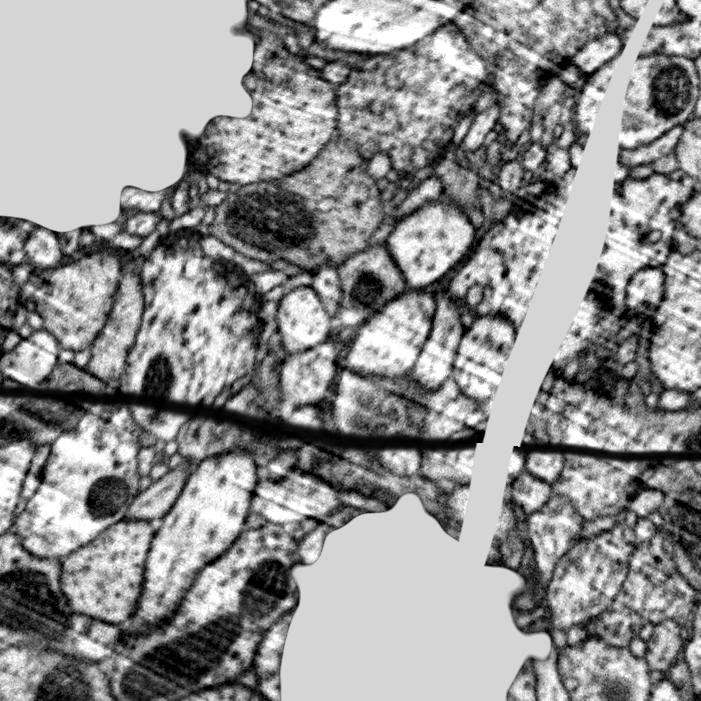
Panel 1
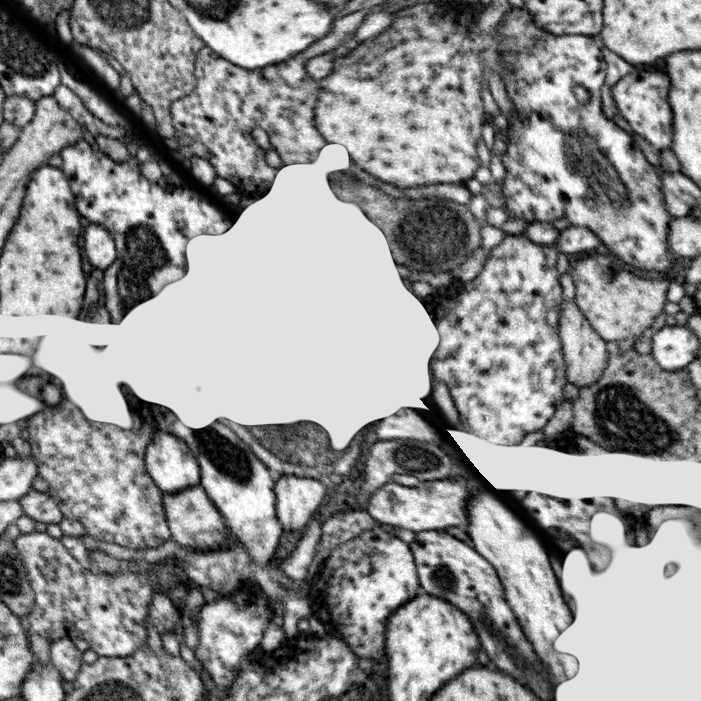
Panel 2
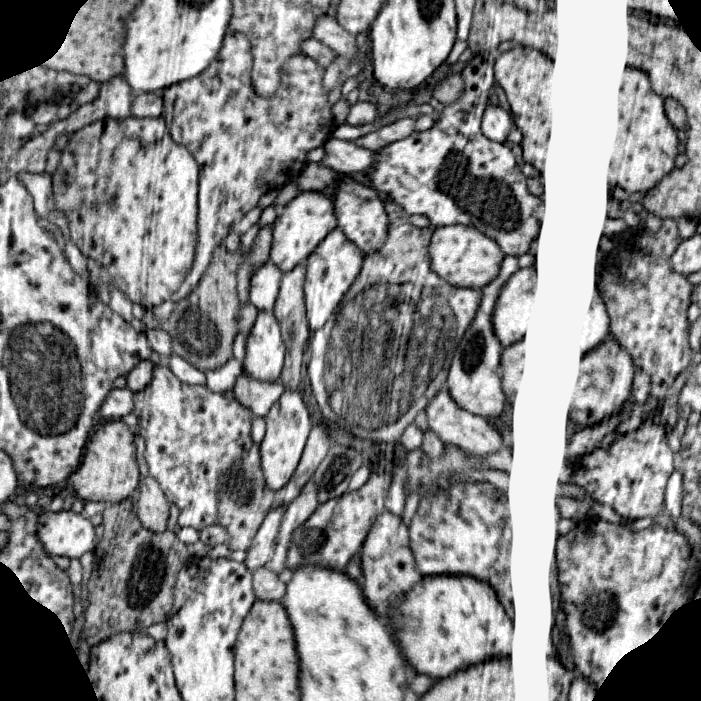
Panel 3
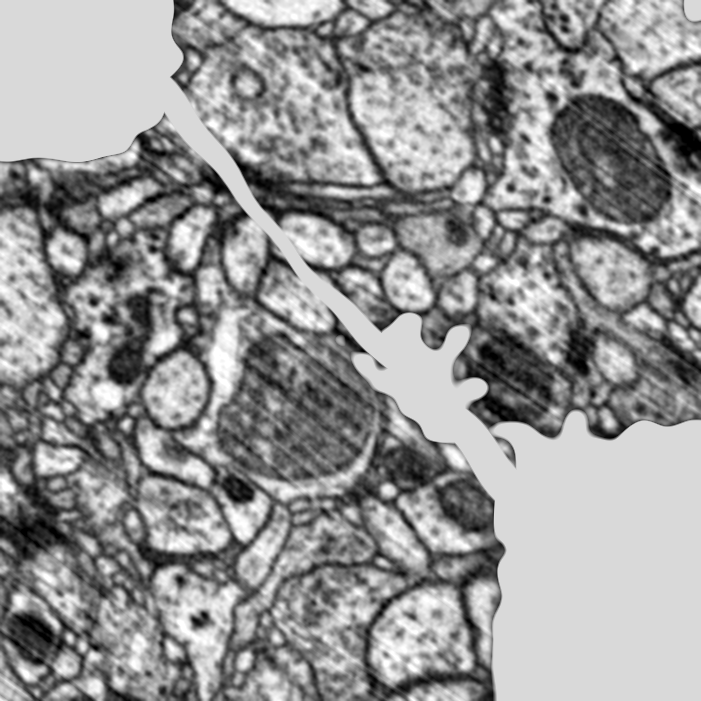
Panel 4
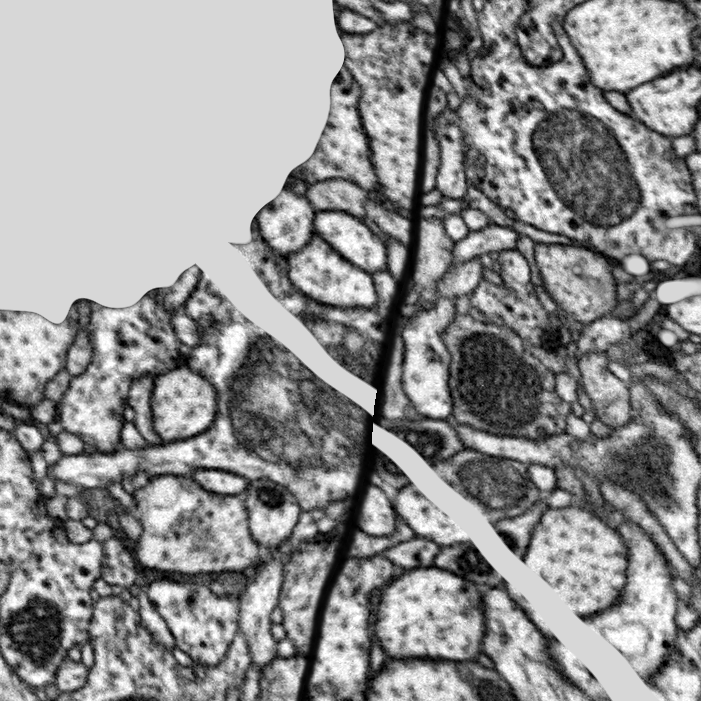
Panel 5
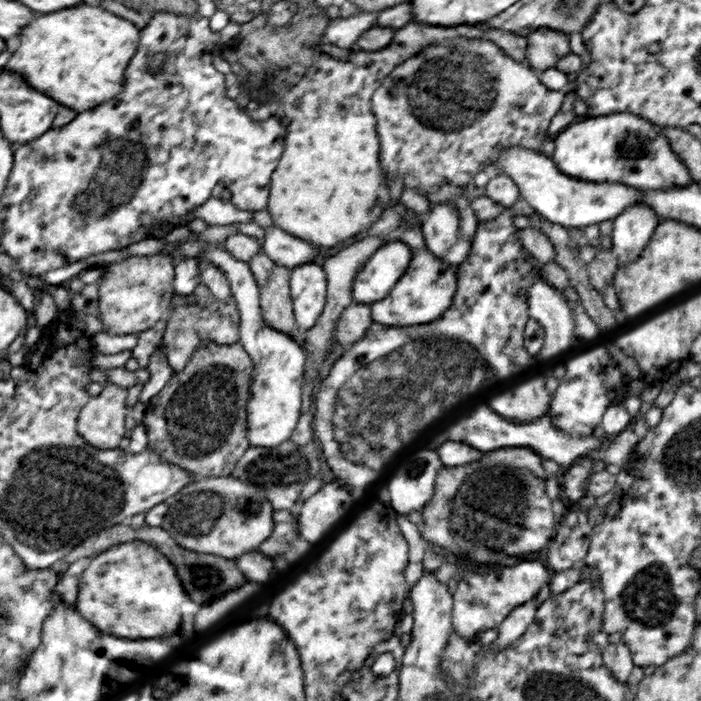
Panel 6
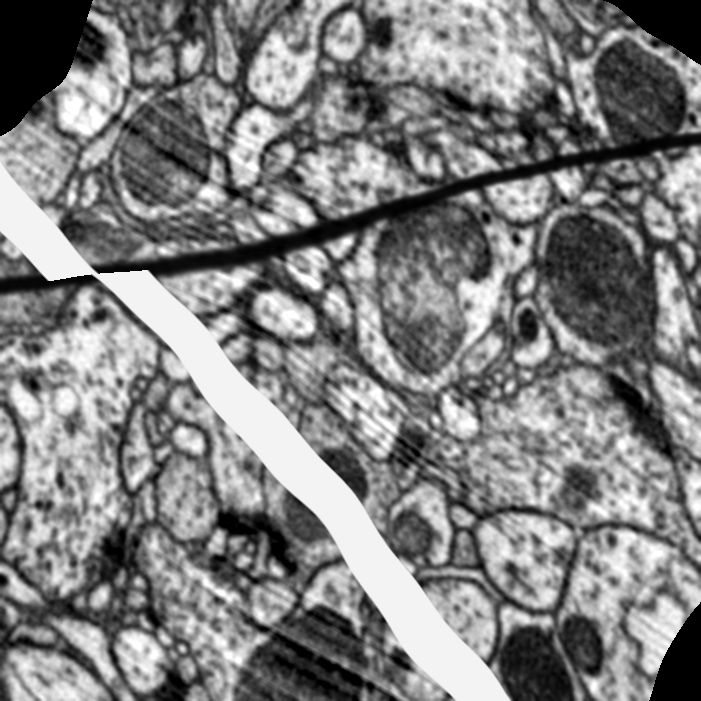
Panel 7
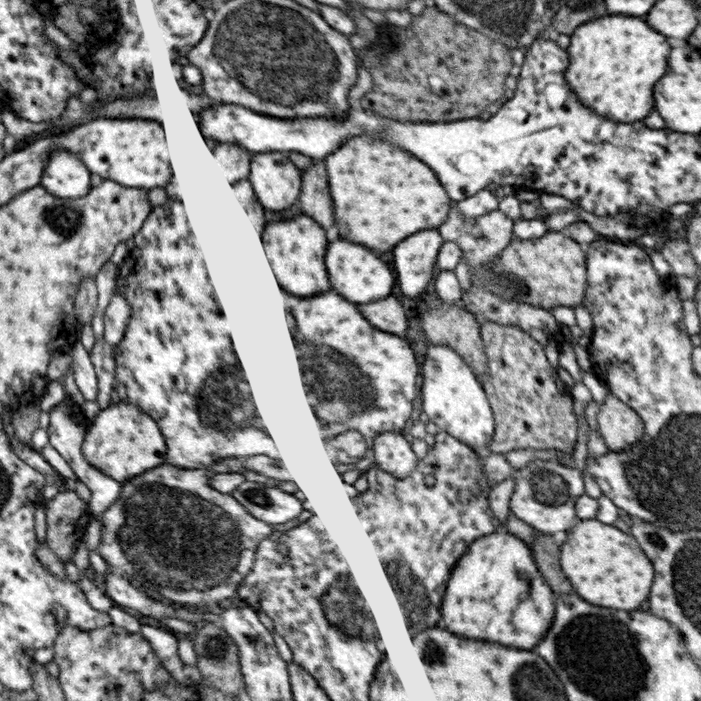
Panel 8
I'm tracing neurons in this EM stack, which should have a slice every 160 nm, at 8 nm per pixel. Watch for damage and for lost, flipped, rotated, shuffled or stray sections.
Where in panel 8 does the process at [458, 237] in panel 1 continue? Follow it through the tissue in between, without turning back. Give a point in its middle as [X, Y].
[356, 272]

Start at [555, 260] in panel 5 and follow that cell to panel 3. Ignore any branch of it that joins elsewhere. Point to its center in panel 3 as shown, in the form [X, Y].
[110, 475]

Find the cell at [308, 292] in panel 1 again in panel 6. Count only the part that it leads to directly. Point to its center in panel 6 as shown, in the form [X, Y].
[307, 285]

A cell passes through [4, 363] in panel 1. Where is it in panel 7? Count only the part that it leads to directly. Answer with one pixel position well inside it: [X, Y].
[145, 666]

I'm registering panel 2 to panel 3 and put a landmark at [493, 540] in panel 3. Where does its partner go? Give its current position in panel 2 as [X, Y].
[357, 615]

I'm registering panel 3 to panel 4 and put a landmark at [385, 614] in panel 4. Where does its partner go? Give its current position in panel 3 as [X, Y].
[440, 579]

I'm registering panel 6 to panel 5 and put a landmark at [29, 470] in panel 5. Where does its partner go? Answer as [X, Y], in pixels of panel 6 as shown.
[654, 443]

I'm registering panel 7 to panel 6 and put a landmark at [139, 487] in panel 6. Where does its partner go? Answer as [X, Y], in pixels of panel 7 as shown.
[341, 591]

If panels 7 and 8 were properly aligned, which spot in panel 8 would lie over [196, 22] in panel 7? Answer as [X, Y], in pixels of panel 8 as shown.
[124, 37]

